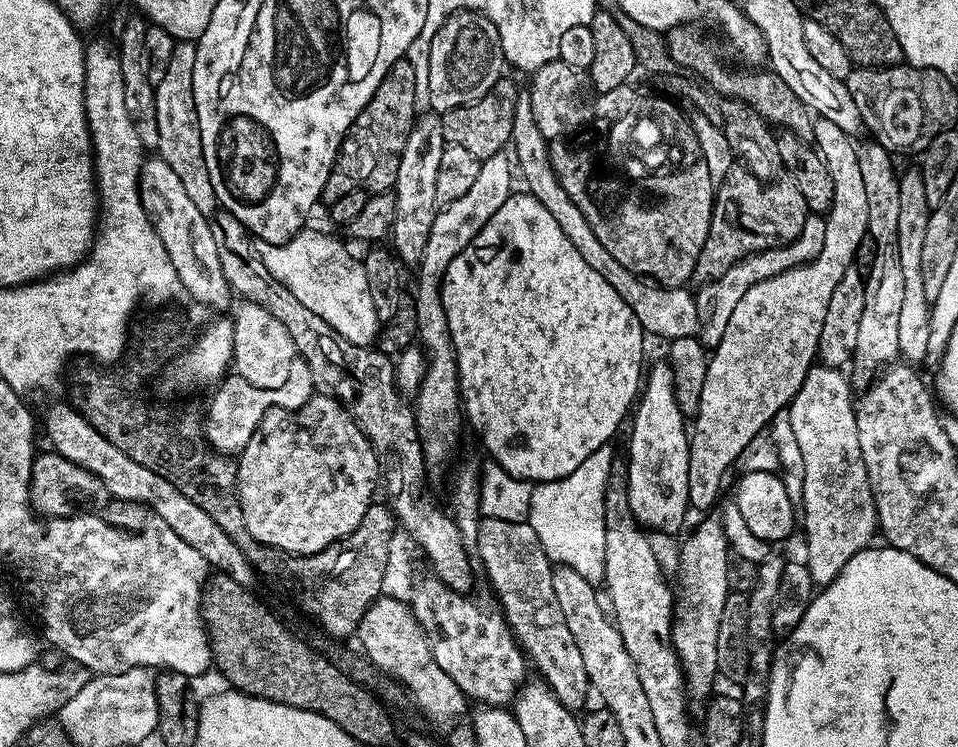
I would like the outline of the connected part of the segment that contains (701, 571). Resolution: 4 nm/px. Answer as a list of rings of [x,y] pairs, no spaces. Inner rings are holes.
[[[719,519],[702,521],[680,547],[680,588],[678,584],[672,617],[672,644],[684,670],[687,695],[693,701],[707,701],[714,692],[712,683],[718,680],[718,626],[722,622],[722,606],[726,606],[730,591],[726,582],[729,555],[728,539]]]

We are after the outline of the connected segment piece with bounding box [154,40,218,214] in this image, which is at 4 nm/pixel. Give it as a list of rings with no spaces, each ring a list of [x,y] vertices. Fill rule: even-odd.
[[[177,40],[170,54],[170,66],[162,82],[154,85],[156,90],[156,121],[158,122],[158,155],[178,174],[186,195],[194,201],[194,206],[205,214],[217,211],[214,185],[210,183],[210,170],[206,170],[206,158],[202,154],[202,134],[198,130],[198,114],[194,106],[194,58],[196,41]]]

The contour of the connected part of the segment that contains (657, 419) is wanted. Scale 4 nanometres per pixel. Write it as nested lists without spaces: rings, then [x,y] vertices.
[[[660,362],[651,368],[652,365],[647,369],[638,403],[630,416],[632,437],[628,440],[626,455],[630,510],[634,510],[634,518],[645,529],[656,534],[676,534],[684,524],[684,515],[690,512],[690,436],[686,431],[686,418],[682,410],[678,410],[674,398],[672,367],[667,362]]]

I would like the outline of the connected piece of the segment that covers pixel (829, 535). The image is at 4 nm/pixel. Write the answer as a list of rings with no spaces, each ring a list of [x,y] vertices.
[[[817,363],[808,371],[802,386],[798,390],[798,394],[794,394],[792,403],[787,407],[790,412],[791,425],[794,426],[795,440],[798,442],[799,449],[802,450],[803,465],[805,467],[805,482],[802,485],[802,528],[804,524],[804,532],[808,535],[808,557],[806,557],[806,563],[810,570],[812,583],[816,586],[826,585],[833,580],[842,570],[842,566],[846,566],[846,562],[850,562],[850,558],[854,558],[854,554],[858,554],[863,548],[867,548],[873,543],[872,535],[877,535],[878,532],[874,494],[870,490],[870,478],[866,474],[866,462],[862,462],[862,446],[858,446],[858,422],[856,421],[856,410],[854,407],[854,392],[852,396],[853,385],[850,383],[850,380],[850,385],[848,385],[848,380],[843,376],[844,374],[839,368],[827,368],[825,364]]]

